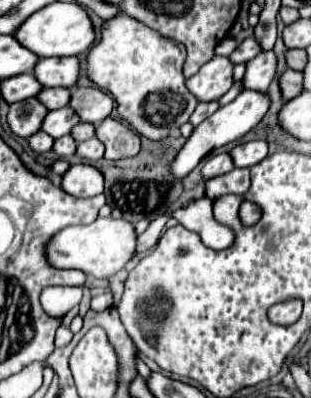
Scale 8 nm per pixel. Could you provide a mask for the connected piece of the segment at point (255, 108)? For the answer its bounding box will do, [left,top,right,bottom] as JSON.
[171,90,269,180]

